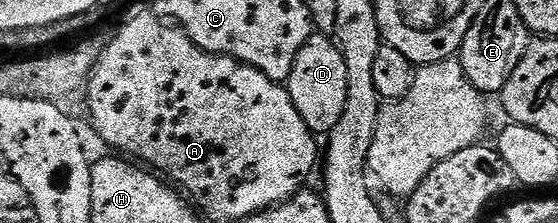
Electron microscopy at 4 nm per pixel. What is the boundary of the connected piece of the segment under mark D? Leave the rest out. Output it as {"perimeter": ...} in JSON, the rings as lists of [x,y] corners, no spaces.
{"perimeter":[[[312,34],[305,46],[297,50],[297,58],[293,61],[293,70],[285,81],[285,87],[305,126],[316,134],[331,133],[333,126],[341,122],[341,114],[345,114],[345,98],[349,98],[349,69],[345,66],[343,51],[338,43],[330,35]]]}

